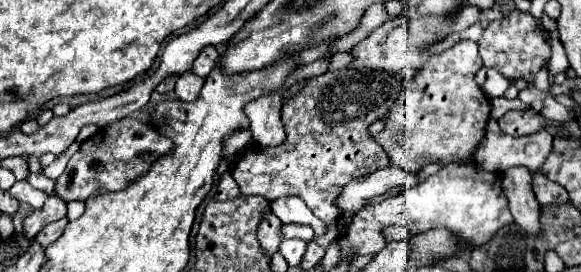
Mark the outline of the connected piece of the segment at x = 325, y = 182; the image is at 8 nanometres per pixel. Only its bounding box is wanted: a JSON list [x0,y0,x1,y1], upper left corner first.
[230,69,404,225]

